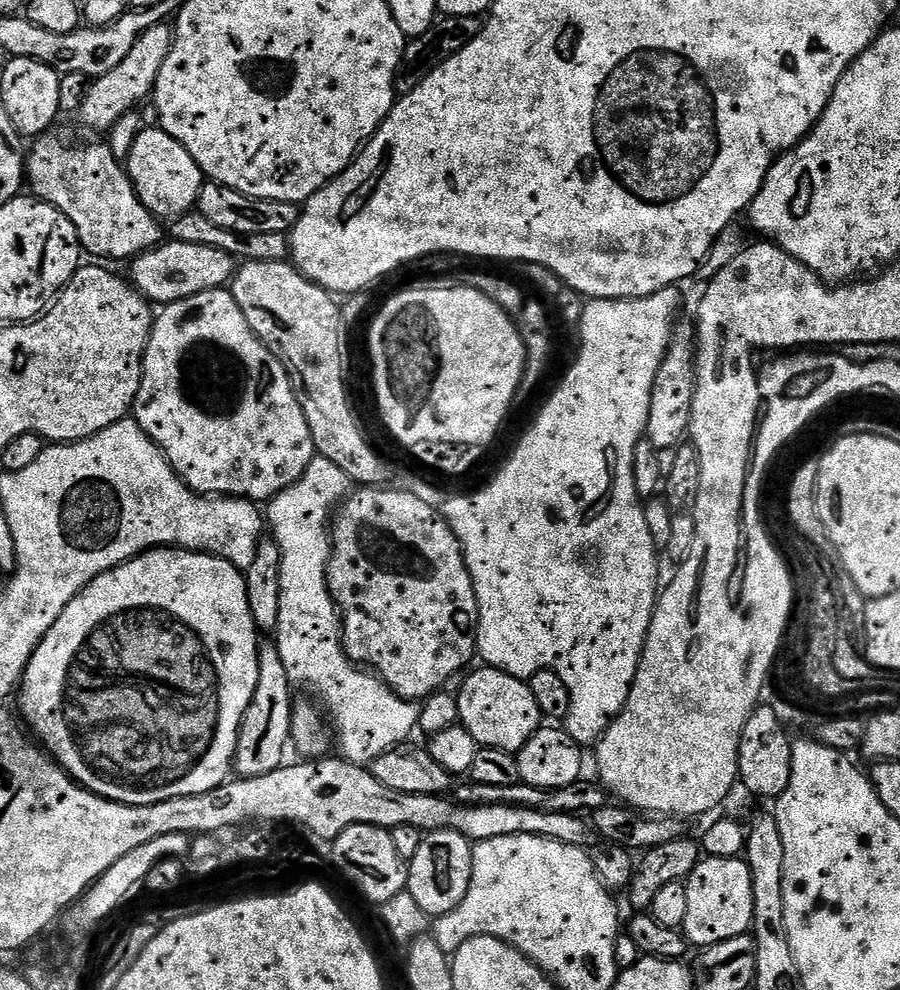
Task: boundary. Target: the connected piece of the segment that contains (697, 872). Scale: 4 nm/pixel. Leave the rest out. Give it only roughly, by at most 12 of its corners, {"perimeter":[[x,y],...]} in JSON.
{"perimeter":[[743,858],[701,859],[686,883],[689,945],[751,929]]}

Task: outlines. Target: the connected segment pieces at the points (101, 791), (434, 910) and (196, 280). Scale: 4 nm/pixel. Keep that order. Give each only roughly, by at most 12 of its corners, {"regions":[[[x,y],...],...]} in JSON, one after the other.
{"regions":[[[241,569],[94,578],[19,715],[119,804],[233,771],[258,686]],[[427,833],[407,891],[434,917],[466,898],[473,841]],[[161,242],[131,261],[156,306],[224,288],[237,261],[214,246]]]}

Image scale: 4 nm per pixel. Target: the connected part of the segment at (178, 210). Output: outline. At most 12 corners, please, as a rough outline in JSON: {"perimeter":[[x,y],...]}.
{"perimeter":[[159,126],[138,134],[126,171],[157,218],[193,211],[198,162]]}

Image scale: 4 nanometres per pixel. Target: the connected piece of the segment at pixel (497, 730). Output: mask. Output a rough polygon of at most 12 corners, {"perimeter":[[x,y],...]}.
{"perimeter":[[480,666],[459,723],[477,745],[519,752],[542,726],[525,681]]}

